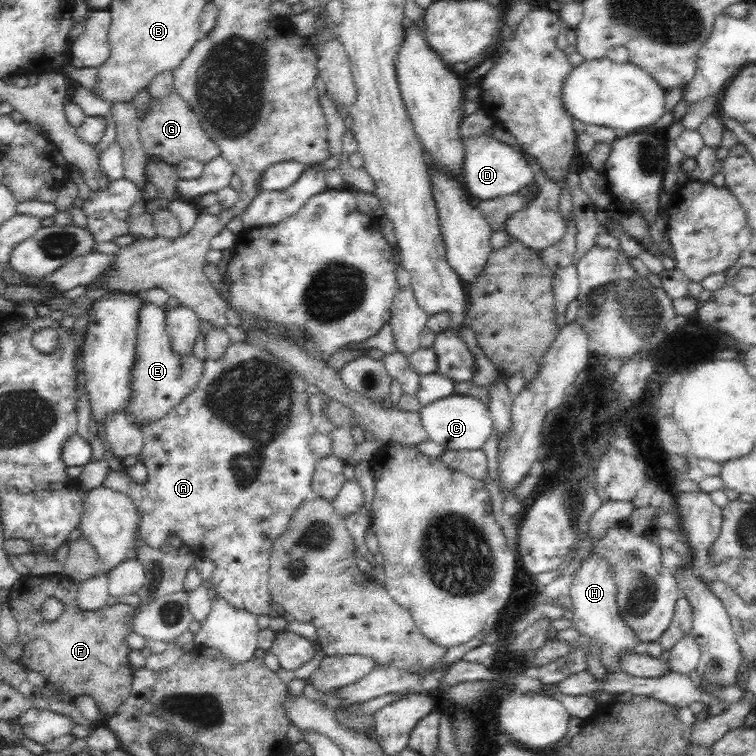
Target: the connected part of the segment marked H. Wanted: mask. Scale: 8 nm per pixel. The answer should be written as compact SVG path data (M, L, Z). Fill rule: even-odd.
M595 554L584 557L582 567L572 576L570 591L574 612L572 622L576 630L590 636L598 646L600 662L608 673L622 672L622 654L638 654L645 645L640 642L638 633L628 627L620 615L615 580L605 560Z

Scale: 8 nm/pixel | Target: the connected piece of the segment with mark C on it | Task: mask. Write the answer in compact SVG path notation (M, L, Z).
M452 394L446 399L420 406L418 410L429 439L444 446L445 451L481 450L488 438L493 438L493 420L489 407L476 396Z

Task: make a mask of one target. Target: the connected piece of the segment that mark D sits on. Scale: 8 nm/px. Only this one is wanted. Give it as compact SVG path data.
M484 134L464 137L464 186L473 201L492 200L499 196L517 193L534 181L533 170L525 156L509 144Z

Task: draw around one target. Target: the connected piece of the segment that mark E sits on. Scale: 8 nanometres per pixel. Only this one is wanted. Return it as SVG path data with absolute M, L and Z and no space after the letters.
M145 301L138 310L138 323L136 359L131 379L133 396L127 414L140 426L144 421L164 416L168 409L180 402L180 399L184 399L184 396L188 396L202 378L204 362L195 359L185 360L172 353L164 308Z

